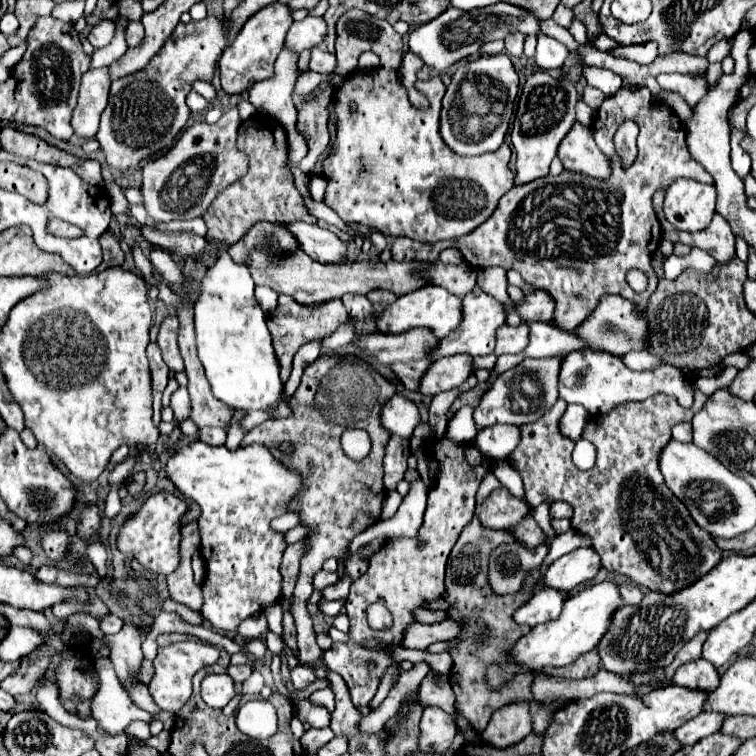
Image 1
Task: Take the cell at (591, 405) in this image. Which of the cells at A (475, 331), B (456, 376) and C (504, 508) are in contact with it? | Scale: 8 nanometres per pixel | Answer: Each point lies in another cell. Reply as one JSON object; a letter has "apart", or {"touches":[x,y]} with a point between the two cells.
{"A":"apart","B":"apart","C":"apart"}

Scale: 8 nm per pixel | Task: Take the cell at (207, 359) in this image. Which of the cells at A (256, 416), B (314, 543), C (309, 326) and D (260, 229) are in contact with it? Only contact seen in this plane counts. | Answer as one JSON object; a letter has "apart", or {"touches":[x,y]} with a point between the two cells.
{"A":{"touches":[263,411]},"B":{"touches":[286,417]},"C":{"touches":[274,349]},"D":{"touches":[231,257]}}

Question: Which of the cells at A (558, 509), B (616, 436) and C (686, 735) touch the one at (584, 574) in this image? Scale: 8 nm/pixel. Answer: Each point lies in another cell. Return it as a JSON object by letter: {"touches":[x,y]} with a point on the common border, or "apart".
{"A":"apart","B":{"touches":[598,554]},"C":"apart"}

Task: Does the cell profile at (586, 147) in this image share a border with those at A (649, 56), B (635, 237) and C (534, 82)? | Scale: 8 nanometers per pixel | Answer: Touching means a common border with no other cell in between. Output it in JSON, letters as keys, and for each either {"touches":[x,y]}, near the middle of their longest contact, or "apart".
{"A":"apart","B":{"touches":[600,151]},"C":{"touches":[563,137]}}

